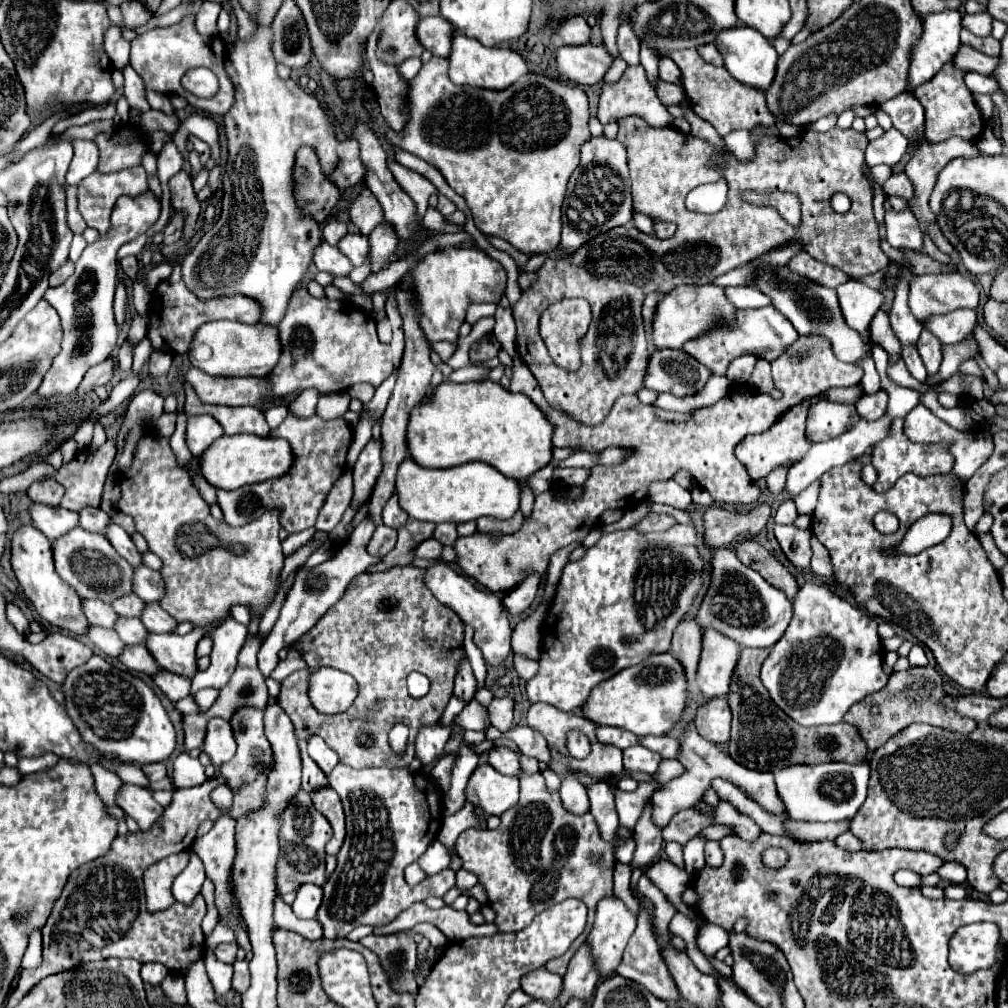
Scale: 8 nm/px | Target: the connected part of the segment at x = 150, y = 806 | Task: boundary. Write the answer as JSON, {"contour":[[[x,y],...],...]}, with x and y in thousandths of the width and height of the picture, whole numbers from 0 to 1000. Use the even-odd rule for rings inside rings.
{"contour":[[[123,779],[117,789],[117,799],[129,809],[141,824],[151,822],[151,818],[163,807],[163,801],[151,793],[151,785],[135,779]]]}

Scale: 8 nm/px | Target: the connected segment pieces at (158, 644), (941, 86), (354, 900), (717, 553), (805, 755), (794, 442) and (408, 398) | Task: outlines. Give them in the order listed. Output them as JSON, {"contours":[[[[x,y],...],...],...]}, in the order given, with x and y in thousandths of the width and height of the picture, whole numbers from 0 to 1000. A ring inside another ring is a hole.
{"contours":[[[[192,624],[187,630],[173,628],[149,628],[145,642],[155,656],[161,656],[161,662],[185,672],[192,672],[194,662],[194,638],[208,624]]],[[[938,63],[931,70],[931,74],[925,76],[925,80],[913,84],[907,94],[919,110],[917,134],[921,136],[921,140],[929,142],[929,140],[937,140],[944,134],[950,134],[950,136],[956,136],[956,138],[968,138],[974,132],[974,128],[976,128],[974,112],[972,112],[970,104],[966,104],[964,92],[956,82],[956,70],[946,68],[944,63]]],[[[339,757],[331,761],[325,769],[327,781],[337,789],[341,805],[343,805],[343,834],[335,846],[335,860],[329,870],[323,874],[319,902],[315,904],[315,914],[321,920],[323,932],[339,932],[355,918],[385,918],[399,904],[403,904],[409,896],[421,894],[425,890],[438,890],[446,880],[450,880],[452,872],[448,864],[438,864],[421,872],[421,876],[413,880],[405,880],[401,874],[401,860],[413,854],[423,840],[433,832],[437,816],[438,816],[438,791],[427,771],[417,771],[415,767],[407,767],[405,761],[385,763],[385,761],[363,761],[363,763],[347,763]]],[[[704,545],[704,561],[704,582],[688,616],[698,624],[710,624],[738,642],[766,642],[786,614],[786,600],[780,590],[760,578],[748,564],[732,557],[726,545]]],[[[738,644],[734,646],[732,660],[724,676],[722,697],[726,703],[726,731],[724,731],[724,751],[734,759],[750,765],[772,765],[786,757],[817,757],[817,755],[841,755],[851,757],[861,747],[859,735],[853,731],[851,723],[841,717],[813,719],[813,721],[794,721],[784,715],[770,699],[764,695],[760,682],[754,676],[754,660],[762,652],[764,644]]],[[[798,398],[794,402],[788,402],[782,410],[778,410],[774,414],[774,418],[762,426],[760,430],[756,432],[746,432],[746,434],[740,434],[734,441],[732,441],[732,453],[734,457],[742,463],[742,469],[744,469],[744,475],[746,477],[752,477],[752,475],[758,475],[764,467],[768,467],[770,463],[786,463],[788,459],[796,457],[796,453],[800,453],[802,445],[806,443],[806,438],[800,436],[800,416],[802,416],[802,408],[804,404],[808,402],[810,398]]],[[[403,271],[397,277],[397,283],[393,283],[393,297],[395,297],[395,309],[401,316],[401,332],[403,332],[403,346],[401,346],[401,354],[399,354],[399,362],[395,368],[395,376],[393,376],[393,384],[389,388],[389,394],[385,398],[385,404],[381,408],[379,414],[379,469],[375,471],[375,477],[369,485],[367,497],[365,497],[365,513],[373,519],[379,521],[379,505],[383,501],[383,497],[389,493],[391,489],[391,473],[393,473],[393,465],[395,461],[405,453],[403,447],[403,420],[405,420],[405,410],[409,408],[411,402],[415,402],[421,392],[427,386],[427,376],[429,370],[433,368],[433,364],[427,358],[427,346],[425,346],[425,336],[421,334],[419,326],[415,326],[415,318],[411,313],[411,305],[407,303],[409,291],[405,287],[407,283],[407,271]]]]}

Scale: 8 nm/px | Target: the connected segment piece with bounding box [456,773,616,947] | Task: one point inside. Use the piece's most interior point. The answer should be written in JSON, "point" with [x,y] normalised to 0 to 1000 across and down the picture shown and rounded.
{"point":[536,848]}

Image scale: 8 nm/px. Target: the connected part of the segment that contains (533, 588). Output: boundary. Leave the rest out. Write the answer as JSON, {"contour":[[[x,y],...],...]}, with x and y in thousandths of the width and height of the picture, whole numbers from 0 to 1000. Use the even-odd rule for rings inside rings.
{"contour":[[[528,568],[518,580],[500,590],[500,600],[502,600],[508,608],[518,608],[518,606],[522,606],[522,604],[528,600],[535,580],[536,570],[534,570],[534,568]]]}

